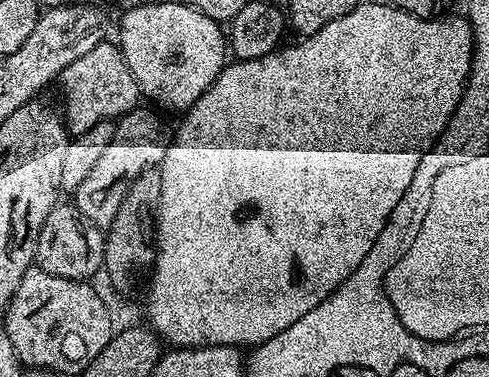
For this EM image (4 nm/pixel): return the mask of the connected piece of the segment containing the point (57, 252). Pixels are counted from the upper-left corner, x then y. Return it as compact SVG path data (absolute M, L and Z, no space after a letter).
M62 201L54 206L42 226L34 254L36 266L56 277L90 281L94 274L103 270L104 231L94 223L84 222L78 208L66 203Z

